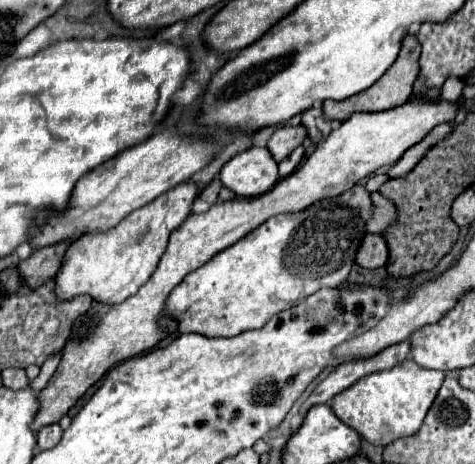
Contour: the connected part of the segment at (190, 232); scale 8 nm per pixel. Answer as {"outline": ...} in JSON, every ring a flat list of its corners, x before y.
{"outline":[[411,98,409,102,391,110,355,112,351,118,341,122,339,128,331,130,331,134,315,148,315,152,295,172,291,172,287,178,281,178,269,192,255,198,217,202,203,214,191,214,171,234,169,246,157,270,139,288,137,294,115,306,93,302,91,310,73,322,71,336,63,348,63,358,49,384,39,392,39,412,31,422,33,434,37,434,43,426,57,424,75,406,75,402,111,368,159,344,165,332,159,330,157,320,165,314,165,300,189,272,209,262,217,252,229,248,271,216,305,210,313,202,339,196,347,188,353,188,361,178,371,176,381,166,393,166,407,148,421,142,437,124,451,122,457,110,459,102,429,102]]}

